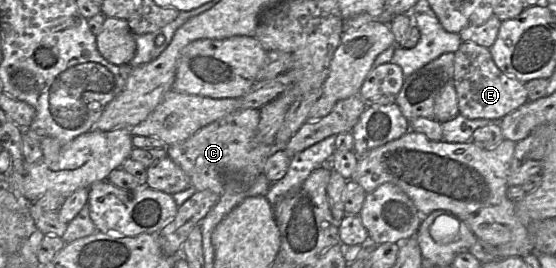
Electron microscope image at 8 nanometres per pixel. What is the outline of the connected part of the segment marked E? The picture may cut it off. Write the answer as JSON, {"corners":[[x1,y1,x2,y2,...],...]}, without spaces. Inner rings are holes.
{"corners":[[462,42,454,53,453,84,459,114,472,120,500,121,528,102,525,83,503,73,494,63,489,49,474,42]]}

